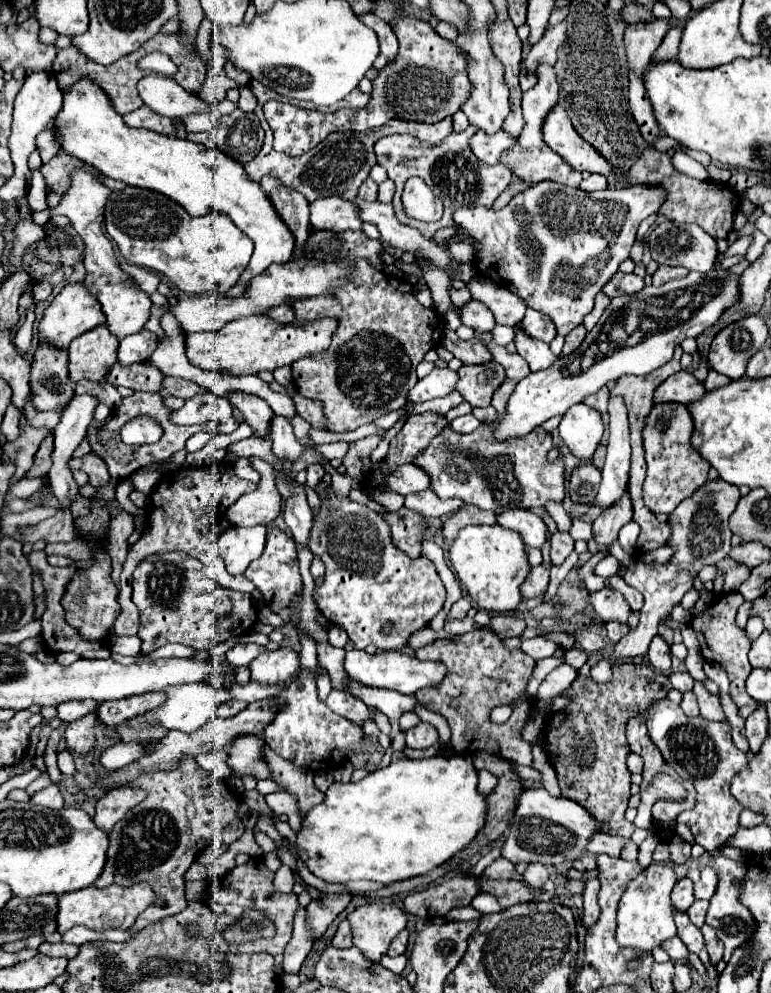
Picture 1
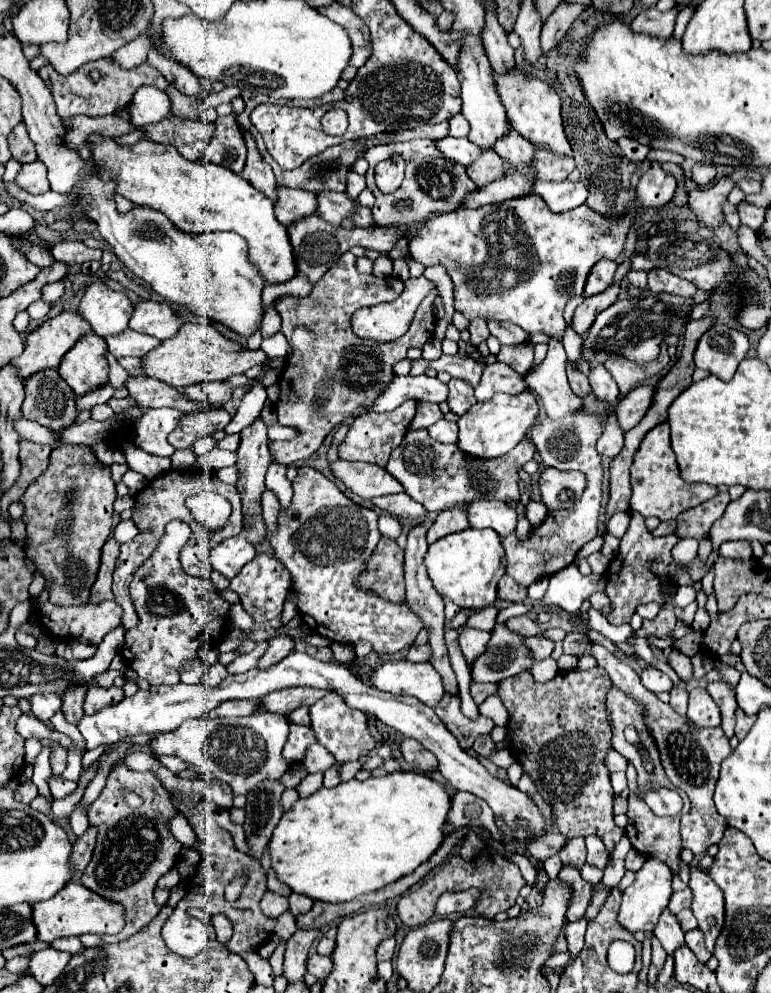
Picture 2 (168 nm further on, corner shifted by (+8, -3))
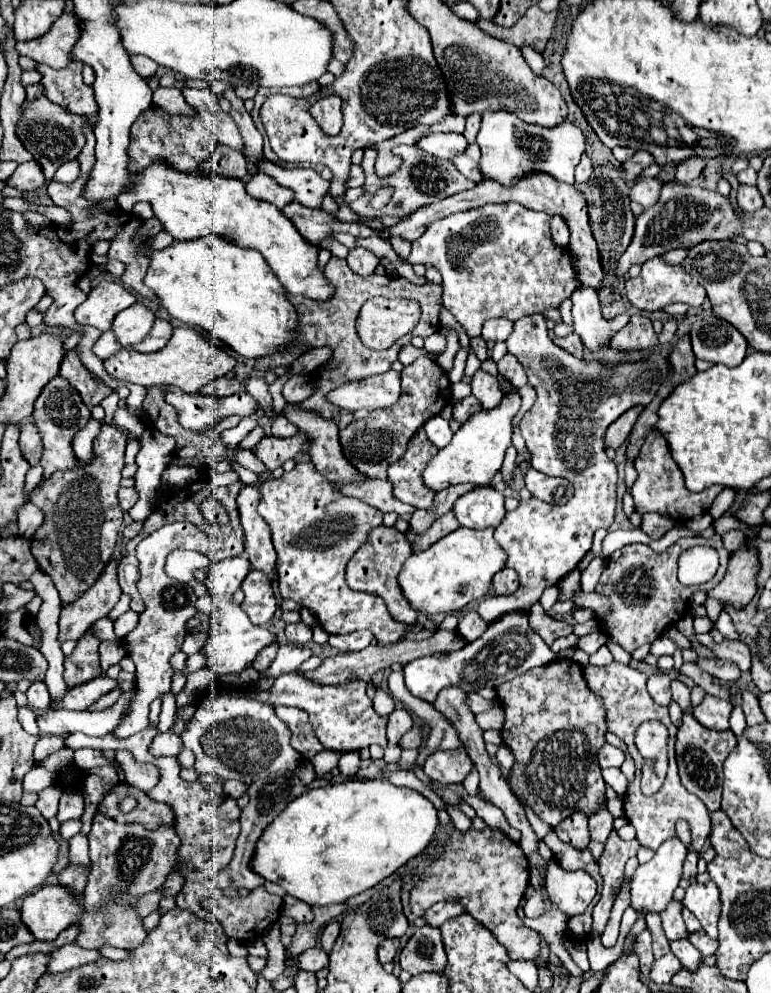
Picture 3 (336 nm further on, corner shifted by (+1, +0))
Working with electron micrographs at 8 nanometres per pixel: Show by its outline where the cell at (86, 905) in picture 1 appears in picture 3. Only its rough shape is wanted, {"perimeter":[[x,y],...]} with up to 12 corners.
{"perimeter":[[45,885],[21,903],[37,941],[53,941],[81,919],[81,897]]}

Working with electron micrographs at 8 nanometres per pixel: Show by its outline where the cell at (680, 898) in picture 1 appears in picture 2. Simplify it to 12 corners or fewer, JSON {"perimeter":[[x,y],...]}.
{"perimeter":[[664,908],[654,934],[668,954],[684,942],[680,922]]}

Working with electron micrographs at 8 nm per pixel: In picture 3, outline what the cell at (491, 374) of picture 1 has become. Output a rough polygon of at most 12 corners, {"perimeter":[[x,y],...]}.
{"perimeter":[[469,395],[453,405],[453,419],[463,425],[481,411],[481,403]]}

